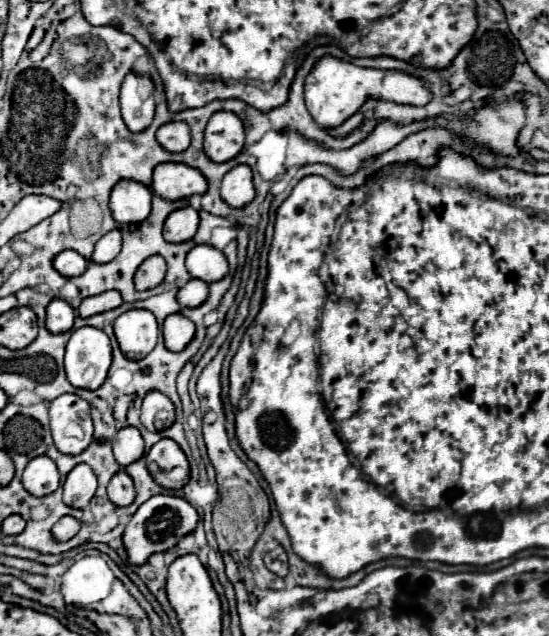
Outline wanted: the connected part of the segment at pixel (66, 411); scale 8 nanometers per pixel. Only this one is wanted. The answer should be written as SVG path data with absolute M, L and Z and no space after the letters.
M62 394L50 402L50 430L62 454L80 454L92 442L90 404L76 394Z

